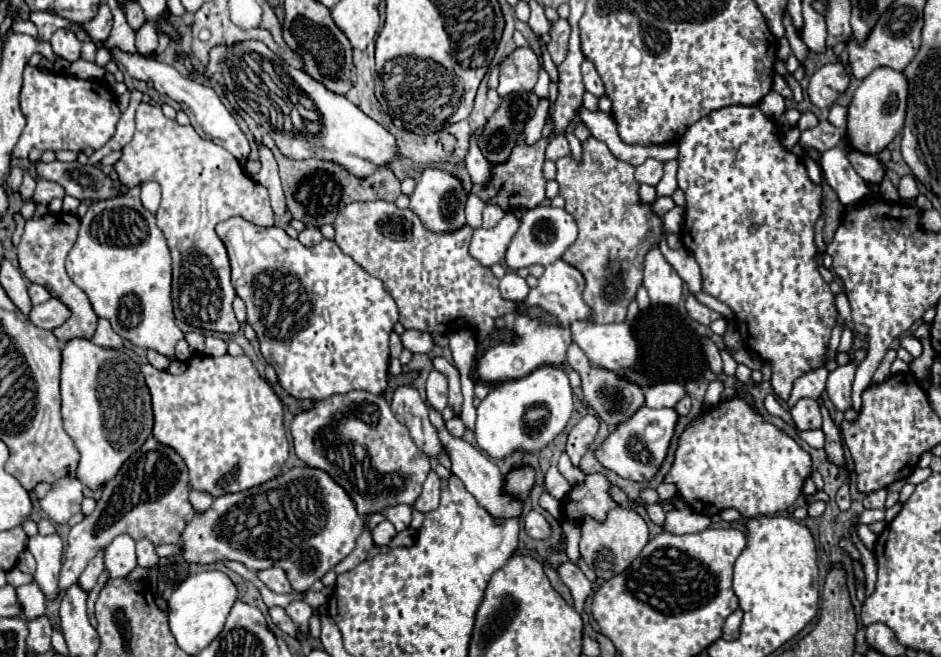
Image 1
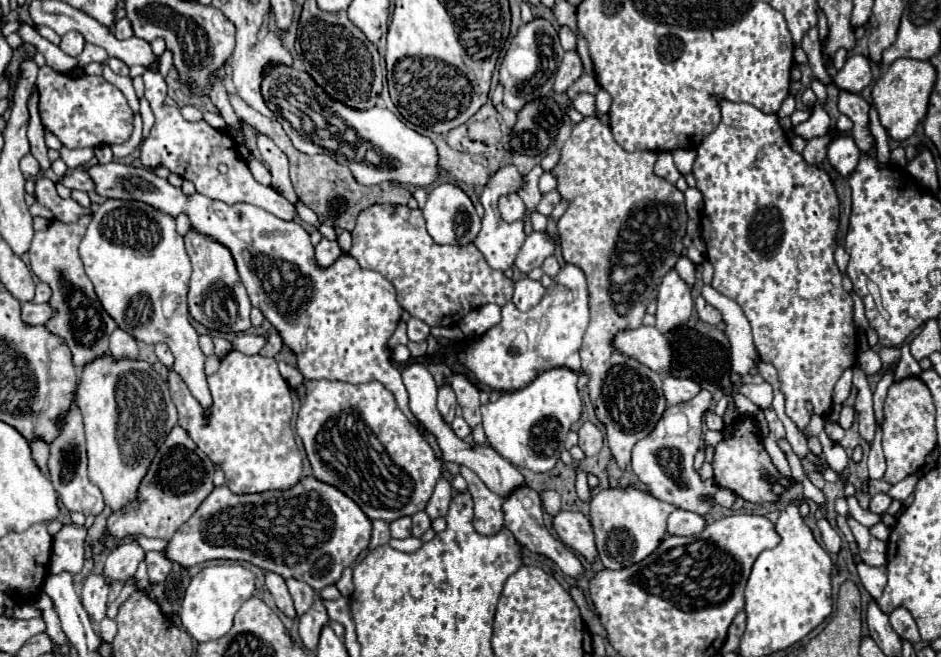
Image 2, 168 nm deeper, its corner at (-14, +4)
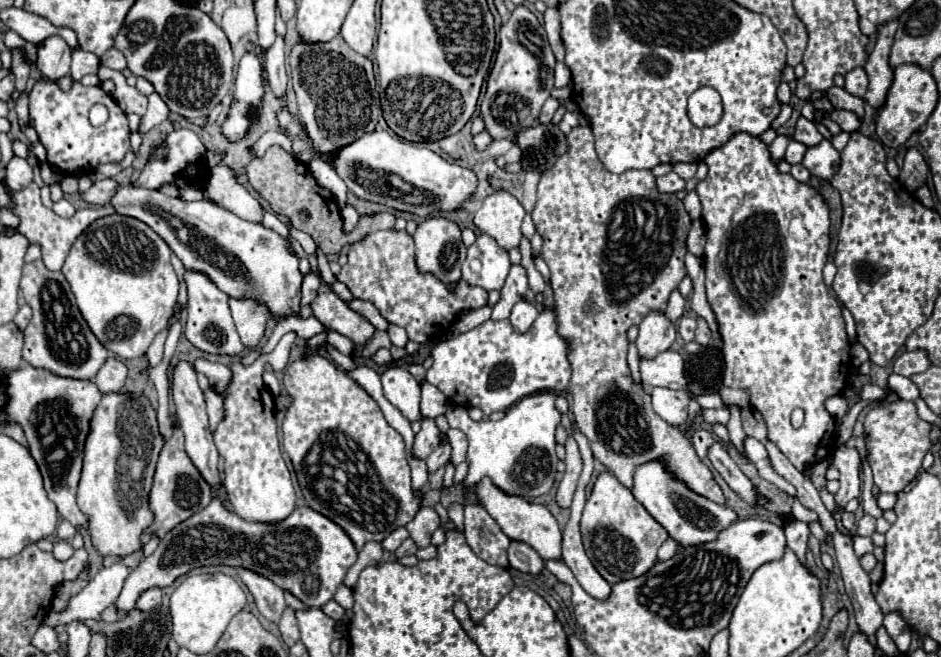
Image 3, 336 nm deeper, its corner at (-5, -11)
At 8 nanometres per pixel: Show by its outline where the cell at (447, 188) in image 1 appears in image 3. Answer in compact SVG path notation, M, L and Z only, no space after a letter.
M430 216L422 220L414 232L416 244L416 264L420 272L430 272L438 276L444 284L456 284L460 280L460 266L466 260L466 246L462 244L460 226L444 216Z

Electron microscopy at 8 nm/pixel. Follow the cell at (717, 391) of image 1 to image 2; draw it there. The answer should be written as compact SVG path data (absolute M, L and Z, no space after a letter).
M665 377L663 379L663 393L667 399L667 405L677 405L683 401L693 399L701 387L693 379L679 379L679 377Z

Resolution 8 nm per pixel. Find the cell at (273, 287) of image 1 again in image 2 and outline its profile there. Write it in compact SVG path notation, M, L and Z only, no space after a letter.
M111 161L107 165L95 165L89 169L89 175L99 195L143 201L171 217L185 213L193 231L225 245L235 259L251 305L261 309L265 319L279 331L285 345L297 353L297 367L305 379L347 383L379 381L393 393L399 409L411 417L409 421L421 427L409 411L409 397L401 373L391 365L387 339L393 335L403 309L397 303L393 285L383 275L361 269L357 261L345 253L333 267L319 269L309 233L299 223L283 221L249 203L227 205L201 193L185 195L181 187L159 179L151 169Z

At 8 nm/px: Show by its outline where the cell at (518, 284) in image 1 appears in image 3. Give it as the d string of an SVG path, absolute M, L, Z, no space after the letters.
M520 300L510 312L510 322L518 332L526 332L536 320L536 316L538 316L538 310L534 308L534 304Z

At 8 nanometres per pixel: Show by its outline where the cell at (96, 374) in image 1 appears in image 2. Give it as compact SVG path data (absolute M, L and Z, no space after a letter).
M111 355L83 367L75 397L85 423L89 479L101 489L105 505L115 513L135 501L143 473L167 433L177 425L177 409L171 403L167 381L149 363L115 361Z

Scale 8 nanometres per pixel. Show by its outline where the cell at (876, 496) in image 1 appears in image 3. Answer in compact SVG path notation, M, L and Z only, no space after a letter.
M864 514L856 524L856 534L860 534L860 536L872 536L874 530L876 530L876 518L872 518L868 514Z

